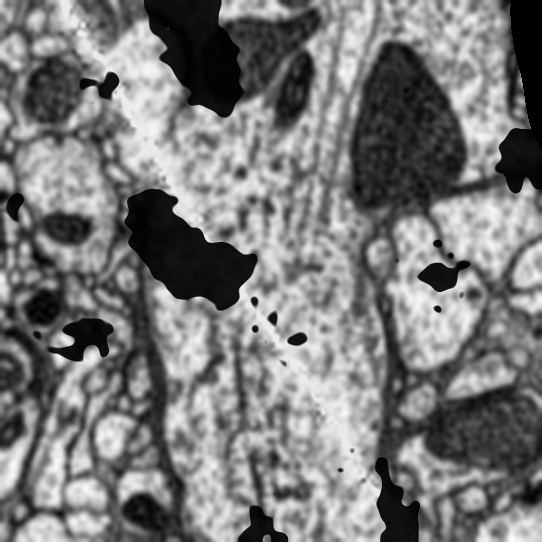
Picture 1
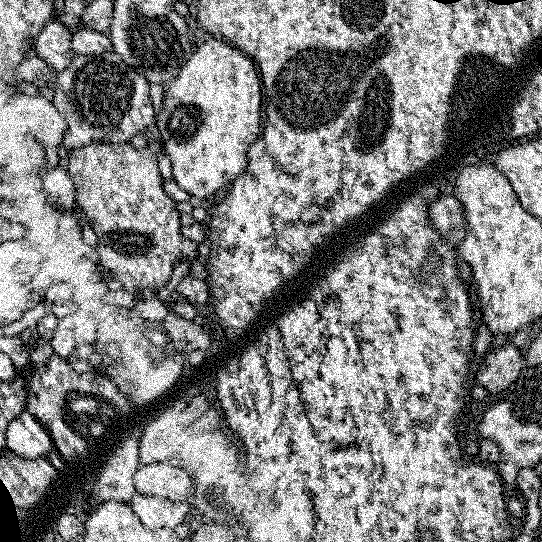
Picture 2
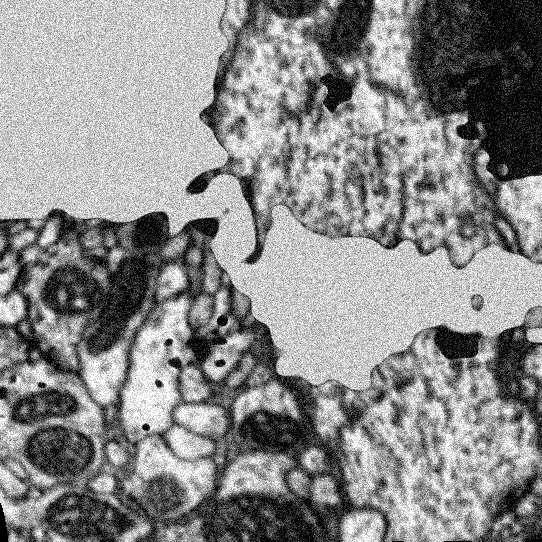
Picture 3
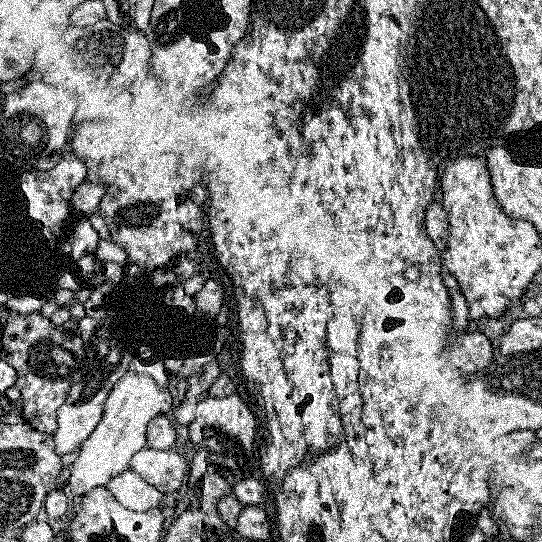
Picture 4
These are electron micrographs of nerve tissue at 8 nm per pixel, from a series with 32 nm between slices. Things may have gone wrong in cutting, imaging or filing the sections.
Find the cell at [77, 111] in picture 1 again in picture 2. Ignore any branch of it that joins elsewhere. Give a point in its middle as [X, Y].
[104, 98]

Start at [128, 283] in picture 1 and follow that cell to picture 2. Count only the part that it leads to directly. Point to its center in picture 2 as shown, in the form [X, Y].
[196, 290]

